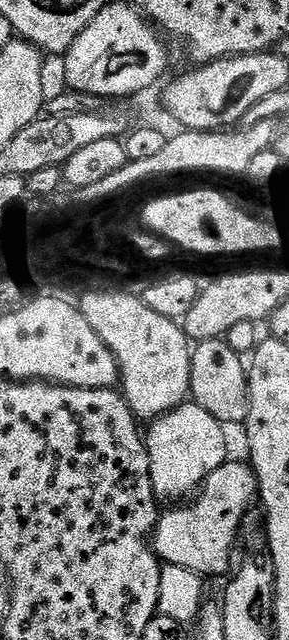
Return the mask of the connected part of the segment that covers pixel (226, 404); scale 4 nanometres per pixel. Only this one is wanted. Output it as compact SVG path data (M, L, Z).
M224 338L203 340L192 348L191 381L192 402L198 403L222 425L244 424L249 415L249 372L247 363Z

